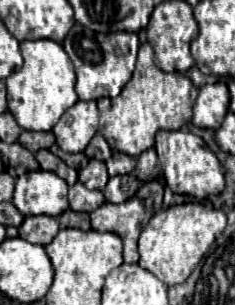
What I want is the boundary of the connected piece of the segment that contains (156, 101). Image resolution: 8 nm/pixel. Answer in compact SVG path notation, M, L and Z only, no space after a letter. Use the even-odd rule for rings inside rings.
M148 42L142 44L138 50L134 74L140 74L140 100L138 100L138 86L128 84L118 98L110 98L114 99L112 108L110 107L105 113L99 111L99 126L100 134L106 138L112 150L138 158L144 150L154 146L154 136L158 130L178 130L186 122L190 122L192 104L196 100L198 88L190 82L188 76L180 72L162 72L154 64L154 52Z

